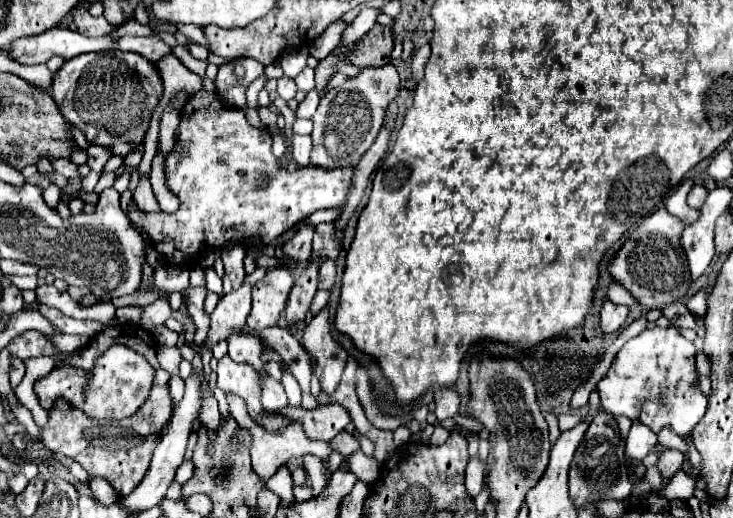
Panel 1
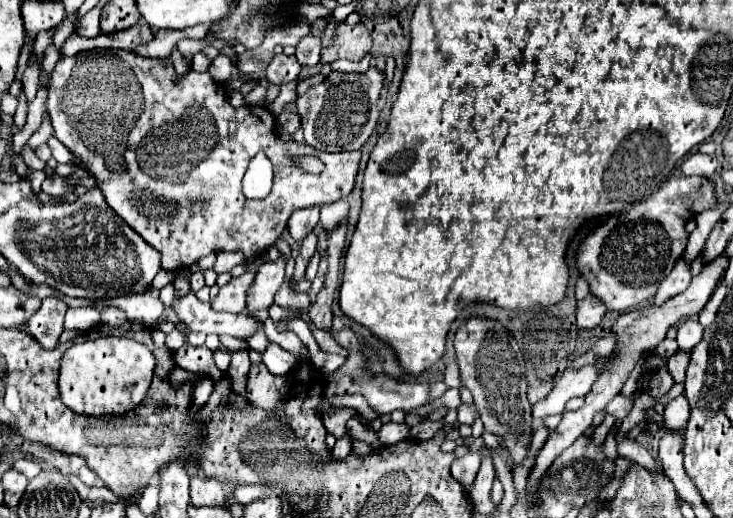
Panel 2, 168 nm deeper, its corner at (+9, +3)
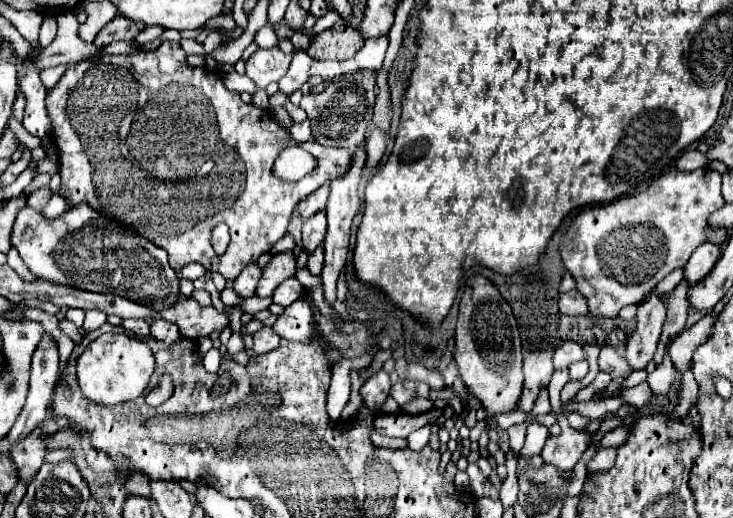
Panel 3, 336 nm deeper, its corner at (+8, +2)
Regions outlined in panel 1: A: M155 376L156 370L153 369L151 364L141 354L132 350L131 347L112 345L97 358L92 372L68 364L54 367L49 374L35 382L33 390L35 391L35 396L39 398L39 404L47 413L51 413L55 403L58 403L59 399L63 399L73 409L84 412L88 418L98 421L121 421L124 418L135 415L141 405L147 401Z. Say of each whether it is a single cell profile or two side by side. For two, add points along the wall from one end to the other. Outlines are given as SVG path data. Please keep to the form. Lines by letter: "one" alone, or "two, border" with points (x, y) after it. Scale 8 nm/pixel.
A: one

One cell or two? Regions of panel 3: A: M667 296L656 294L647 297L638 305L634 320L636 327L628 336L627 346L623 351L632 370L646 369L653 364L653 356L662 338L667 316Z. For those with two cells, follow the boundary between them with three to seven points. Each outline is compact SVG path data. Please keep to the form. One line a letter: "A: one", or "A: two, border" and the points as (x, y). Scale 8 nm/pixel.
A: one

